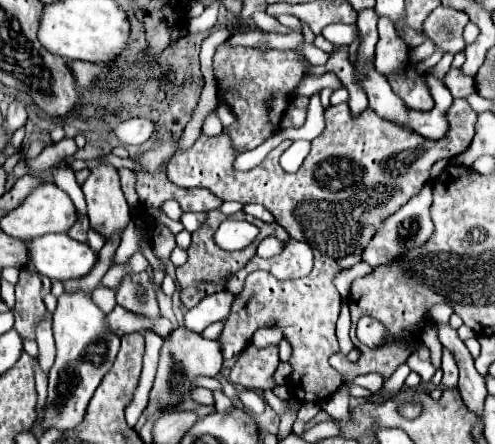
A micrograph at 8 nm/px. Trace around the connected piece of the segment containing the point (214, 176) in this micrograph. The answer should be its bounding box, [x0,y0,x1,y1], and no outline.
[167,100,477,402]

